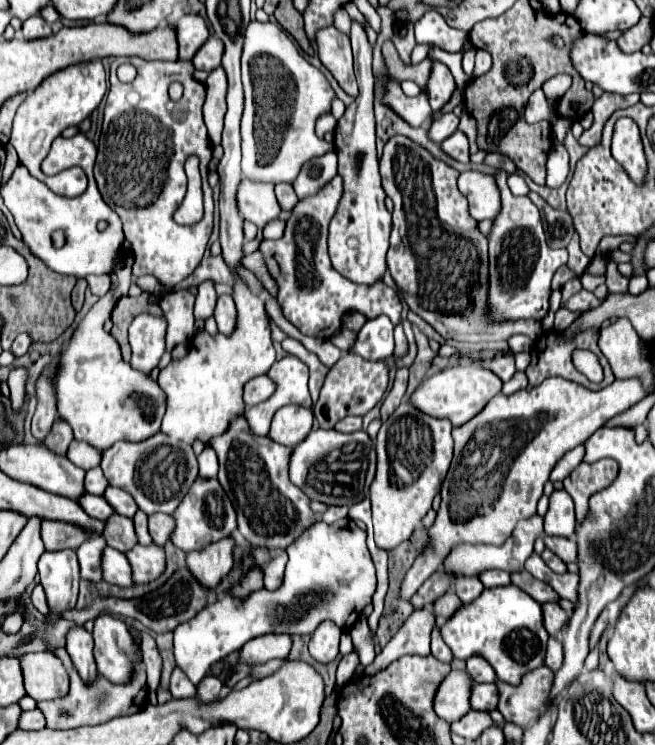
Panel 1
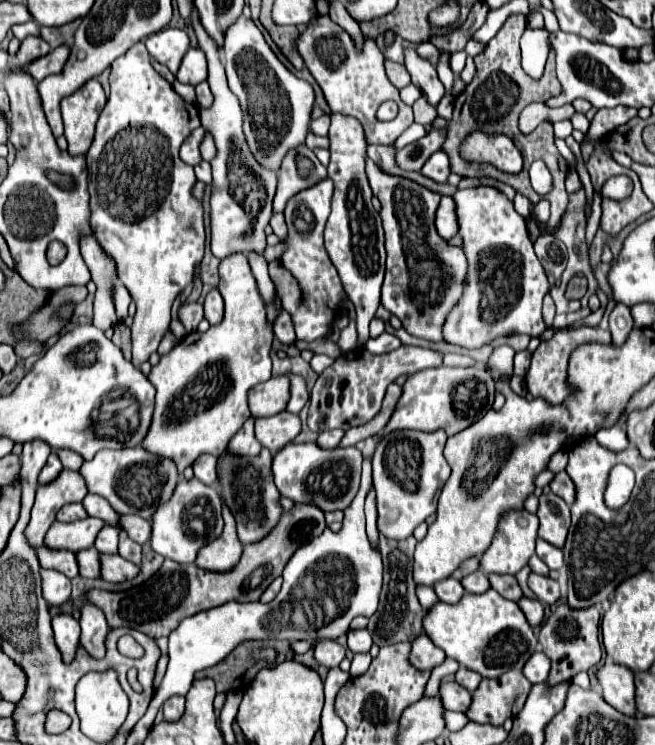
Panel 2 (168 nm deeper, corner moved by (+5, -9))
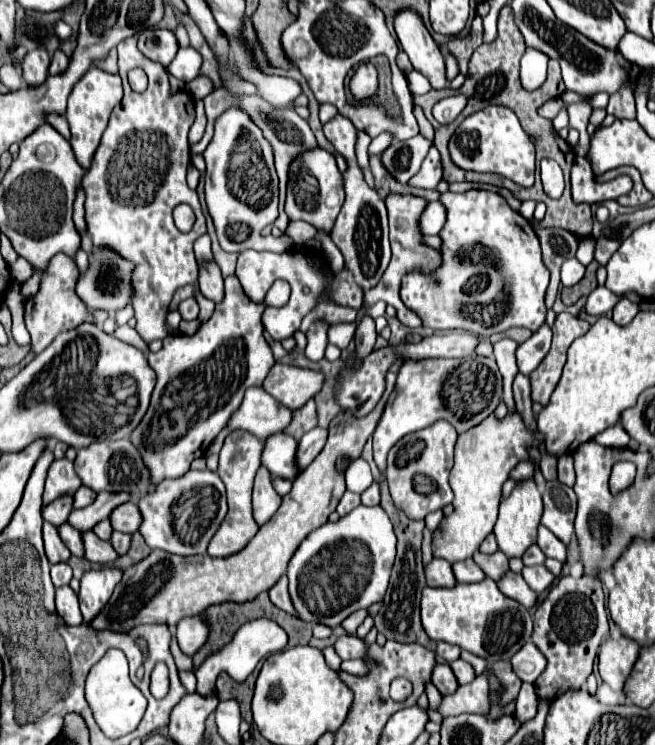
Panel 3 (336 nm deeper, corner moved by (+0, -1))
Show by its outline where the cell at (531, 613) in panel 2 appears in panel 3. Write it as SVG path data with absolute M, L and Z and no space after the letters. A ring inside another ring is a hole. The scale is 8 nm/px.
M507 571L499 581L497 581L499 591L509 597L519 601L523 607L533 607L537 603L537 593L533 593L533 589L529 589L529 585L525 583L525 579L519 573Z

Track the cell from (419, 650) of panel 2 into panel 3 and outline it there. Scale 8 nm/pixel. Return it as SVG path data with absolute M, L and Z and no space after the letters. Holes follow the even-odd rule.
M437 643L437 655L443 657L447 663L453 661L453 659L459 659L459 653L461 653L461 647L457 647L457 645L451 645L451 643Z

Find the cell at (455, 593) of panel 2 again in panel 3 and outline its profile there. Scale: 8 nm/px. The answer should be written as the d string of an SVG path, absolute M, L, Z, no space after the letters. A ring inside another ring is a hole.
M439 557L425 565L425 579L429 587L453 587L457 583L451 571L451 563Z

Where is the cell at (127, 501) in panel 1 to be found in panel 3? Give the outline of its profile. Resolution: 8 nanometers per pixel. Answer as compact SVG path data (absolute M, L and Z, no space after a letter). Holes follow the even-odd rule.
M79 487L77 493L73 495L73 509L83 509L85 505L93 503L93 497L97 493L93 493L93 489L85 489L85 487Z

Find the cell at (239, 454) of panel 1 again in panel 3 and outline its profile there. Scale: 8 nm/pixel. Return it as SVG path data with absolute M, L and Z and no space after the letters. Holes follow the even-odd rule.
M261 467L257 471L255 487L253 487L253 515L255 515L255 521L259 525L267 523L273 517L273 513L279 509L279 505L281 505L281 497L277 495L277 491L271 485L271 473L265 467Z

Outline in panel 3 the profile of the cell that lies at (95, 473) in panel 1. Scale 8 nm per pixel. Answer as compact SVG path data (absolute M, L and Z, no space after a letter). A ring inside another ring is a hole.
M55 459L47 473L43 503L47 505L49 501L61 495L73 495L79 487L81 487L81 479L77 477L73 463L69 459Z

